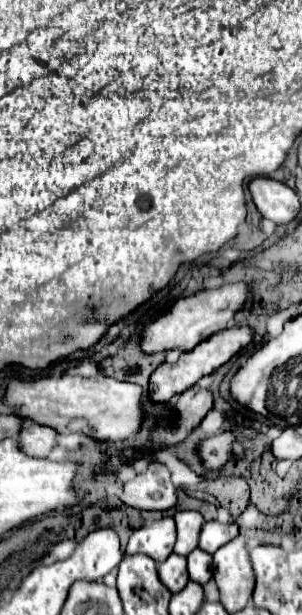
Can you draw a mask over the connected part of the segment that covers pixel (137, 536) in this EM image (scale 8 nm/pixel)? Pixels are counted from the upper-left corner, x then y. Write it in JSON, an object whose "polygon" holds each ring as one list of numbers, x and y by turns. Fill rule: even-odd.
{"polygon":[[164,517,150,525,136,529,128,541,126,553,144,553,156,563,162,563,172,553,176,542,176,525,173,517]]}

